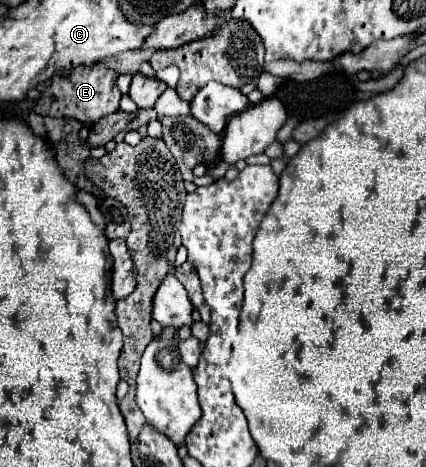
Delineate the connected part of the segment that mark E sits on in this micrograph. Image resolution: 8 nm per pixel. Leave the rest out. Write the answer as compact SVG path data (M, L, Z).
M96 63L92 67L76 67L68 77L52 77L52 83L42 91L36 101L36 113L52 115L52 117L74 117L86 125L96 123L98 119L116 113L122 93L116 87L116 71L108 69L104 63Z

